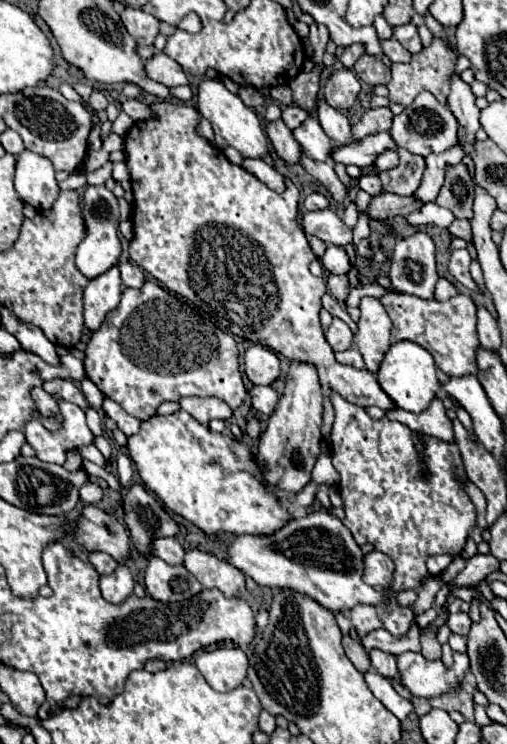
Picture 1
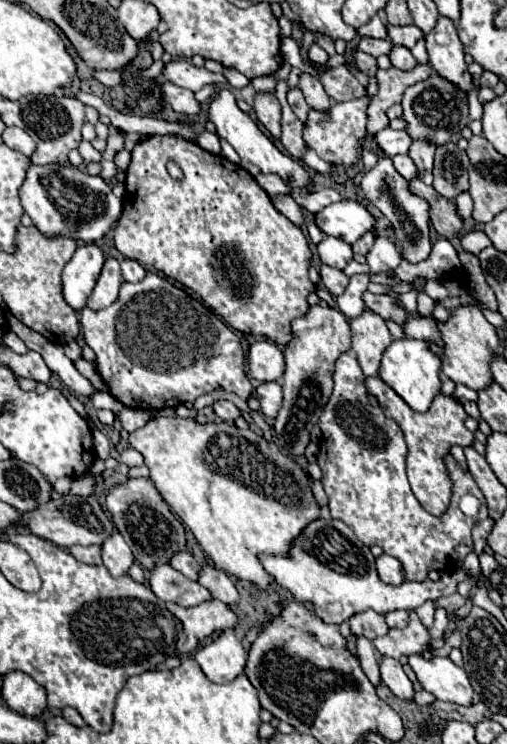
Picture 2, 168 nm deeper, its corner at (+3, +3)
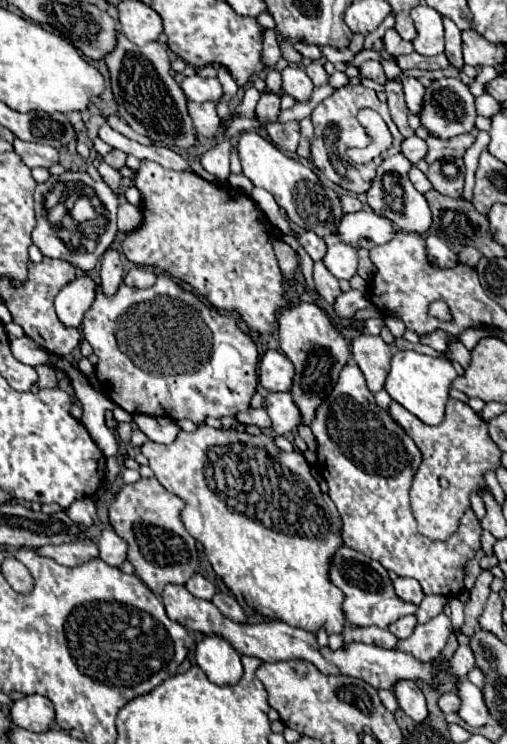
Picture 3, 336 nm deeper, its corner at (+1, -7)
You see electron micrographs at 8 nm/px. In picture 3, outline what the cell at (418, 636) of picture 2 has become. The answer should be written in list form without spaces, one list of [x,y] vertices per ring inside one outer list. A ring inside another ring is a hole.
[[[441,613],[441,615],[433,617],[431,621],[417,625],[411,637],[399,641],[397,649],[409,651],[411,655],[417,655],[417,659],[433,659],[443,651],[451,631],[453,631],[453,627],[451,627],[449,617],[445,613]]]

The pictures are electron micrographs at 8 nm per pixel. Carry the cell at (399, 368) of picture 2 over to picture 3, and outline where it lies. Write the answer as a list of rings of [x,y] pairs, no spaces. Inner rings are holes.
[[[397,351],[391,359],[391,371],[385,381],[385,389],[393,401],[403,405],[423,423],[439,425],[445,419],[445,405],[449,401],[449,389],[455,377],[457,373],[453,365],[445,359],[435,359],[417,351]]]

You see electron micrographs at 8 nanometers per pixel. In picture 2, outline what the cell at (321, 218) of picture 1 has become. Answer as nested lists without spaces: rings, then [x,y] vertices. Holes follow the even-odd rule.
[[[357,201],[331,203],[319,213],[315,213],[315,225],[325,233],[343,239],[345,243],[355,243],[365,231],[375,225],[373,215]]]

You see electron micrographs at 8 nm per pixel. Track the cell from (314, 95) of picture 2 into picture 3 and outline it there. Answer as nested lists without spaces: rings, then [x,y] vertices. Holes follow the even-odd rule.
[[[289,65],[281,69],[281,77],[283,77],[285,93],[291,95],[295,101],[307,101],[311,97],[313,83],[299,65]]]

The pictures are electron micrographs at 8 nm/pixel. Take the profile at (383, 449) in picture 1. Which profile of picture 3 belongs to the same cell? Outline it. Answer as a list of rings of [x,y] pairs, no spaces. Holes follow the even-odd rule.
[[[353,361],[343,367],[327,405],[317,409],[311,431],[317,439],[319,469],[329,483],[329,497],[343,519],[345,545],[379,561],[399,577],[417,579],[425,595],[457,597],[463,591],[465,563],[481,547],[481,523],[469,509],[457,533],[445,543],[431,541],[415,531],[409,489],[417,473],[419,449],[391,415],[375,403],[361,369]]]

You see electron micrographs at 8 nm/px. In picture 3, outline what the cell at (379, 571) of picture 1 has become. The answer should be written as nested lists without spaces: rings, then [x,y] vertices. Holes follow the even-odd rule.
[[[397,577],[393,583],[395,583],[395,593],[397,593],[403,601],[409,601],[409,603],[415,603],[415,605],[421,603],[421,599],[423,599],[423,589],[421,589],[421,585],[419,585],[415,579]]]

